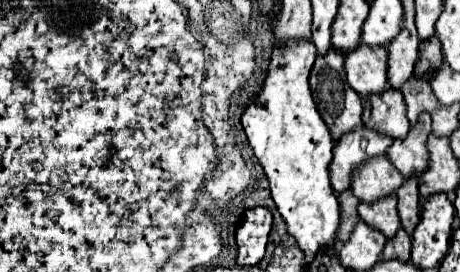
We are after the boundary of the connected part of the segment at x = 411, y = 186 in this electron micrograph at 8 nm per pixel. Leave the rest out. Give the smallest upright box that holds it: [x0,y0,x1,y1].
[398,174,420,234]

